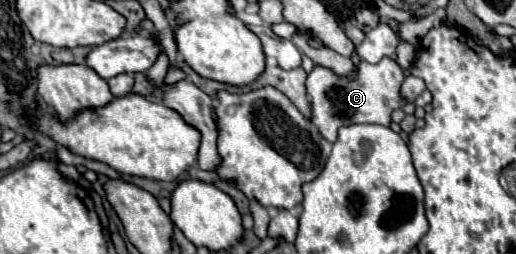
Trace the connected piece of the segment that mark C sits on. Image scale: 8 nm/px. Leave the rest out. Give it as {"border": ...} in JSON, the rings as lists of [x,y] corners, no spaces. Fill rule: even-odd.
{"border":[[[384,57],[376,65],[360,59],[360,63],[356,65],[356,73],[352,77],[348,75],[340,77],[328,67],[314,65],[314,69],[308,73],[306,79],[306,91],[312,99],[312,123],[330,143],[336,141],[340,127],[358,123],[380,123],[390,127],[392,111],[408,103],[400,93],[402,81],[404,81],[404,71],[390,57]]]}

